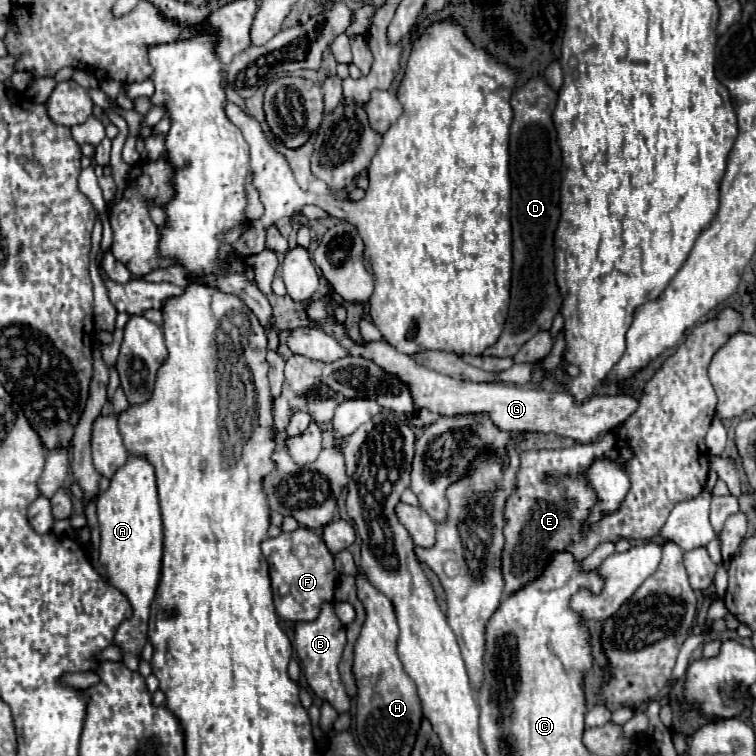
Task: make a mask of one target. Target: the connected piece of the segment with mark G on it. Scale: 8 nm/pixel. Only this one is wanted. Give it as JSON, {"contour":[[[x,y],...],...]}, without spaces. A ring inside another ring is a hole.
{"contour":[[[313,300],[307,304],[307,314],[311,320],[319,322],[321,328],[339,338],[343,346],[349,350],[351,356],[365,356],[379,364],[385,372],[397,376],[403,380],[413,398],[417,408],[427,408],[437,414],[455,416],[455,414],[467,414],[467,412],[487,412],[491,420],[503,428],[503,430],[537,430],[537,432],[555,432],[559,436],[575,438],[577,442],[593,442],[613,428],[619,428],[639,406],[639,402],[629,394],[615,394],[615,396],[591,396],[583,400],[581,404],[575,404],[573,396],[565,390],[559,392],[545,392],[545,390],[531,390],[531,388],[517,388],[509,384],[491,384],[491,382],[465,382],[465,380],[453,380],[451,376],[433,372],[429,368],[423,368],[415,364],[407,354],[397,352],[387,342],[367,342],[365,346],[355,344],[351,338],[345,338],[345,330],[341,324],[335,322],[335,318],[329,314],[323,300]]]}

